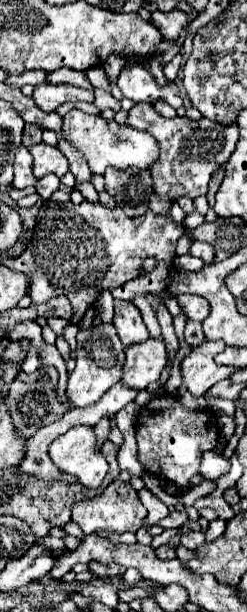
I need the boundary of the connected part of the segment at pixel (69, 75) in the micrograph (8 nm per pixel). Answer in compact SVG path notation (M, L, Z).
M57 69L57 71L51 71L47 75L47 81L49 83L71 83L71 85L77 85L77 87L83 87L83 89L89 89L93 91L93 85L89 83L89 79L85 77L85 73L79 73L75 69Z

